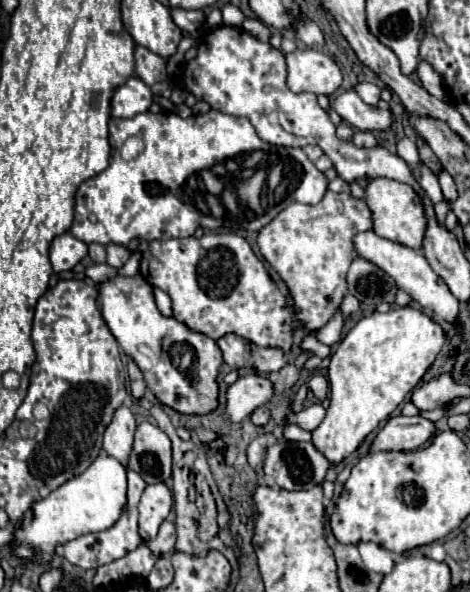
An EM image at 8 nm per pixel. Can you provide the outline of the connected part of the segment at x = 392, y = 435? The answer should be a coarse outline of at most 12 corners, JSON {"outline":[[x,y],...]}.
{"outline":[[422,415],[390,417],[372,449],[412,451],[436,425]]}

